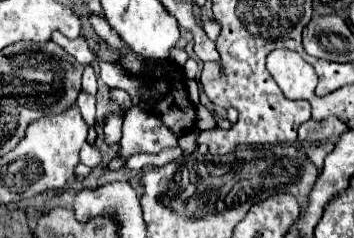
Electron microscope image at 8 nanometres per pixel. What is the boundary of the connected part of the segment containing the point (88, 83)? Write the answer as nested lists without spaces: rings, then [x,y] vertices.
[[[85,65],[84,73],[82,75],[81,89],[85,92],[95,95],[97,92],[97,76],[91,65]]]

